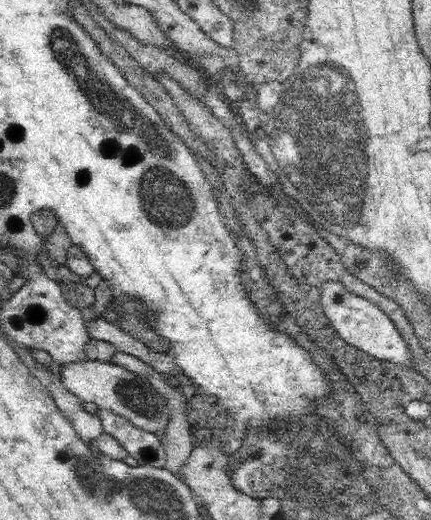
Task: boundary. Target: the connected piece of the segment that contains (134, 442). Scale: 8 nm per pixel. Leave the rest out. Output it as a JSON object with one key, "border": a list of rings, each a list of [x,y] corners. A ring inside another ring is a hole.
{"border":[[[97,409],[96,413],[102,422],[103,432],[114,436],[125,447],[127,454],[137,459],[139,465],[165,467],[166,452],[159,436],[133,425],[129,419],[111,409]]]}

